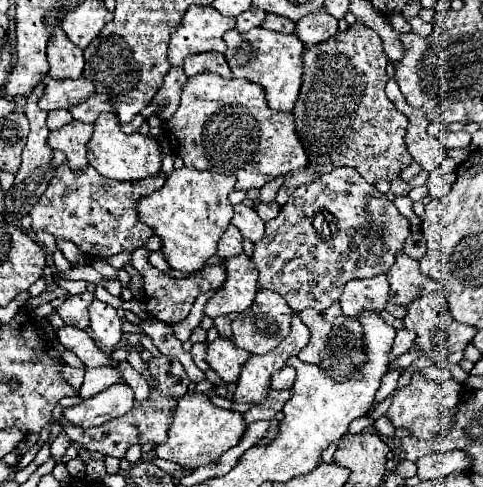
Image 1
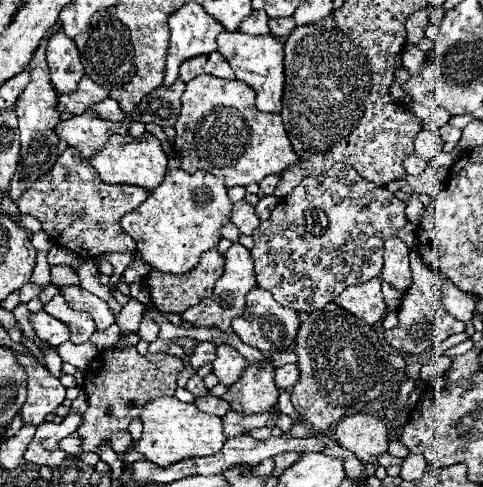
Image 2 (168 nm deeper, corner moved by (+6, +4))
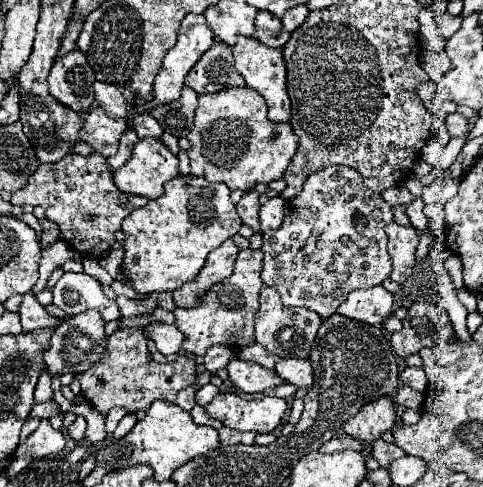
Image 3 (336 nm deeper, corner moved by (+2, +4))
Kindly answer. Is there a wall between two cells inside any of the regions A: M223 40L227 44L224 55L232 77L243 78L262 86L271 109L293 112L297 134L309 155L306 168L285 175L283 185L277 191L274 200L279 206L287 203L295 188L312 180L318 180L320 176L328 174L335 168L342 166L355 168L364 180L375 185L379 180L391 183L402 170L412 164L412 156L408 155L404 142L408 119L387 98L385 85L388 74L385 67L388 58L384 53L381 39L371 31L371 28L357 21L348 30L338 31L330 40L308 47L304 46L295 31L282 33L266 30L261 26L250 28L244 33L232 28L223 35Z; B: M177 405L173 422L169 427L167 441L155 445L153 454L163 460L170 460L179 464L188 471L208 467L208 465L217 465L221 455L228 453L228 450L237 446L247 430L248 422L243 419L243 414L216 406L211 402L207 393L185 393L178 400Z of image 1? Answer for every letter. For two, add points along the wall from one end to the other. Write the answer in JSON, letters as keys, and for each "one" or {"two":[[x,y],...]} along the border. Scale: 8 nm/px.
{"A":{"two":[[306,47],[302,53],[302,83],[292,111]]},"B":"one"}

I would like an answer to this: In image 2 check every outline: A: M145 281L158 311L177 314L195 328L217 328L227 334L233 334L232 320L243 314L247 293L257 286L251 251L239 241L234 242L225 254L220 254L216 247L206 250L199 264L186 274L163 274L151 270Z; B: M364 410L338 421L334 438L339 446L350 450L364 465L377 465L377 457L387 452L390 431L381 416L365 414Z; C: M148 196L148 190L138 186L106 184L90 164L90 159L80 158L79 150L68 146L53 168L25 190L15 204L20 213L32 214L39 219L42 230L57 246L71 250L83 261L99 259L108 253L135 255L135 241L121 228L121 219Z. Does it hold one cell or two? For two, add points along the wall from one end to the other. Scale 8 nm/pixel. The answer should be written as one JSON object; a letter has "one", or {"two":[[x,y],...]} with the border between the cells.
{"A":{"two":[[224,254],[223,272],[216,280],[212,293],[200,302],[190,305],[177,314]]},"B":"one","C":"one"}

